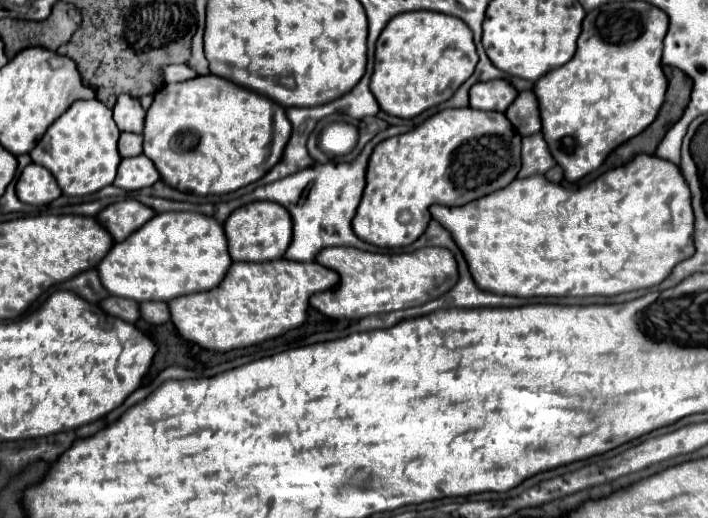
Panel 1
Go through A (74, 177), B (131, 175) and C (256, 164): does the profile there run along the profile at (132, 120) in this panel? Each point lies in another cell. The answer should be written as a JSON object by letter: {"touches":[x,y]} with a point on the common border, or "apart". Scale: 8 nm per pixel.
{"A":{"touches":[115,121]},"B":"apart","C":{"touches":[144,122]}}

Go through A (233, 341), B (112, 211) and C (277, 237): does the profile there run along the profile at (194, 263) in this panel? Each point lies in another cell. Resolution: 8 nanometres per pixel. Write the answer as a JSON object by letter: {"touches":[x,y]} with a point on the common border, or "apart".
{"A":{"touches":[203,290]},"B":{"touches":[134,230]},"C":{"touches":[226,243]}}

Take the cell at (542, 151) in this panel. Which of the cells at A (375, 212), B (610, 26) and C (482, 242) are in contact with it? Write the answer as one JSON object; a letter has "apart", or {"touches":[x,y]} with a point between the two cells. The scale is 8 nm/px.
{"A":{"touches":[520,157]},"B":{"touches":[548,147]},"C":{"touches":[530,176]}}

